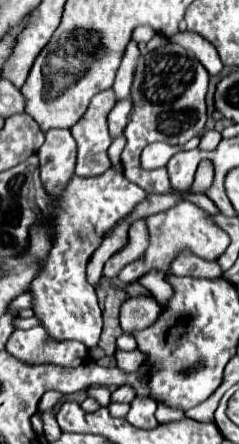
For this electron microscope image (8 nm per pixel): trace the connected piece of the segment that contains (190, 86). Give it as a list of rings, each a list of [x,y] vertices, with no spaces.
[[[178,44],[162,46],[140,58],[136,68],[136,78],[132,84],[134,112],[128,122],[124,136],[128,140],[122,152],[124,176],[138,184],[148,194],[168,194],[172,190],[166,168],[157,173],[157,182],[151,181],[150,172],[140,168],[140,152],[152,142],[166,142],[172,146],[182,146],[190,138],[198,136],[208,120],[206,112],[206,92],[208,92],[208,72],[198,62],[198,58]]]

